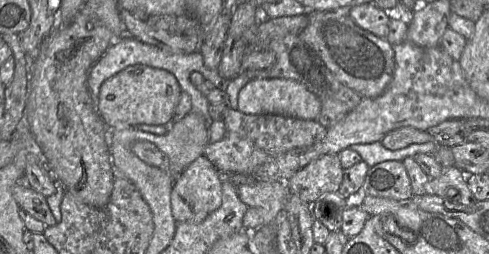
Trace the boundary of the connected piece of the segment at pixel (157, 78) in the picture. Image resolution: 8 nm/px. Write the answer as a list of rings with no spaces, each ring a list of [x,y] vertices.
[[[132,65],[102,84],[97,109],[109,129],[170,124],[181,92],[175,76],[170,72],[146,65]]]

